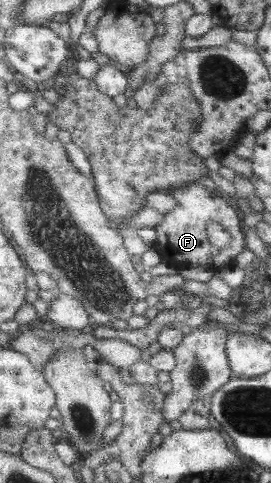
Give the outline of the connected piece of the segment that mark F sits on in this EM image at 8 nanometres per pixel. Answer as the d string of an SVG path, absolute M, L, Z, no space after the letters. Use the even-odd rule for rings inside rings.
M198 182L180 185L168 191L168 194L172 195L178 204L164 214L164 221L160 225L154 227L157 236L152 246L162 255L164 263L176 270L201 265L215 275L236 266L237 257L247 247L247 239L246 233L242 231L242 215L236 211L231 199ZM214 221L221 223L232 234L234 241L228 249L218 249L211 244L207 229Z

